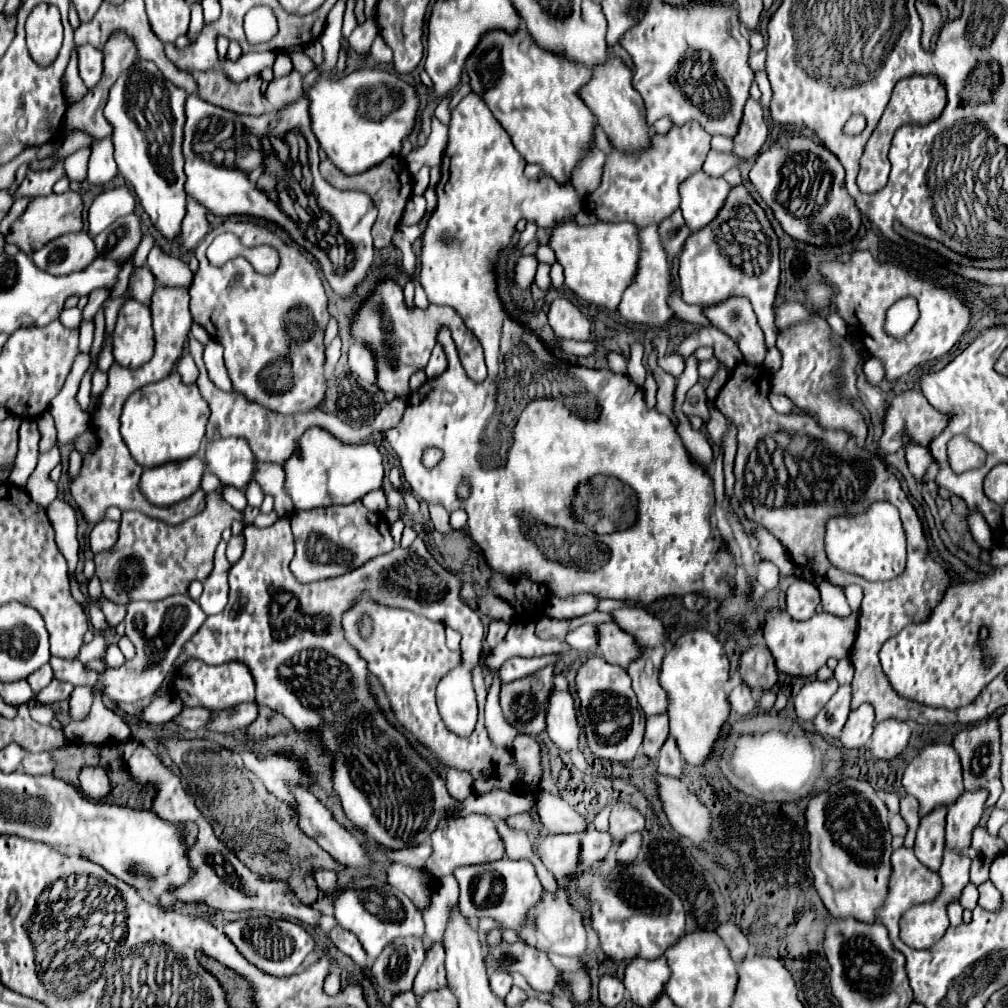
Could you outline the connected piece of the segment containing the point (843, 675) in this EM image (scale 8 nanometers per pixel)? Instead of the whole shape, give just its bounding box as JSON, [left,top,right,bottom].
[834,659,854,685]

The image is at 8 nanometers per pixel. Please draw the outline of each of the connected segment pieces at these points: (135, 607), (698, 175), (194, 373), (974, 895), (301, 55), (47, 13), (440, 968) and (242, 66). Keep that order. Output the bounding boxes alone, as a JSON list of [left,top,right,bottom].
[[98,595,208,703],[680,171,730,231],[176,353,198,383],[959,882,978,911],[290,51,316,75],[26,3,62,65],[414,942,446,995],[224,51,274,81]]

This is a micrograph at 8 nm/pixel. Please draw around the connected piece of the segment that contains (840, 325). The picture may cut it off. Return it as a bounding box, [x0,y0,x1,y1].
[826,313,846,337]

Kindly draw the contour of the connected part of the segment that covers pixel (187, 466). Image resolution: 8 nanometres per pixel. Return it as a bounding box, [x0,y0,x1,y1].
[140,453,206,505]

